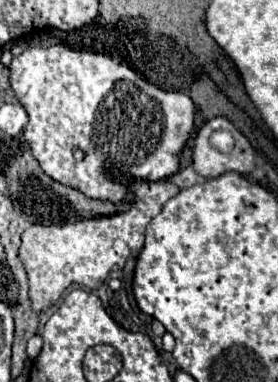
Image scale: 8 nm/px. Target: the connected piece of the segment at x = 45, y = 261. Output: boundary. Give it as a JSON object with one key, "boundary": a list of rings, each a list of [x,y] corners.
{"boundary":[[[128,177],[128,187],[134,195],[132,207],[124,213],[106,217],[82,219],[66,225],[32,225],[22,235],[20,259],[26,265],[30,279],[30,299],[34,311],[44,311],[48,305],[58,303],[64,289],[80,285],[90,291],[100,289],[108,273],[120,271],[128,257],[138,257],[144,247],[144,231],[154,215],[160,213],[164,203],[178,193],[178,187],[166,179],[140,181]]]}

